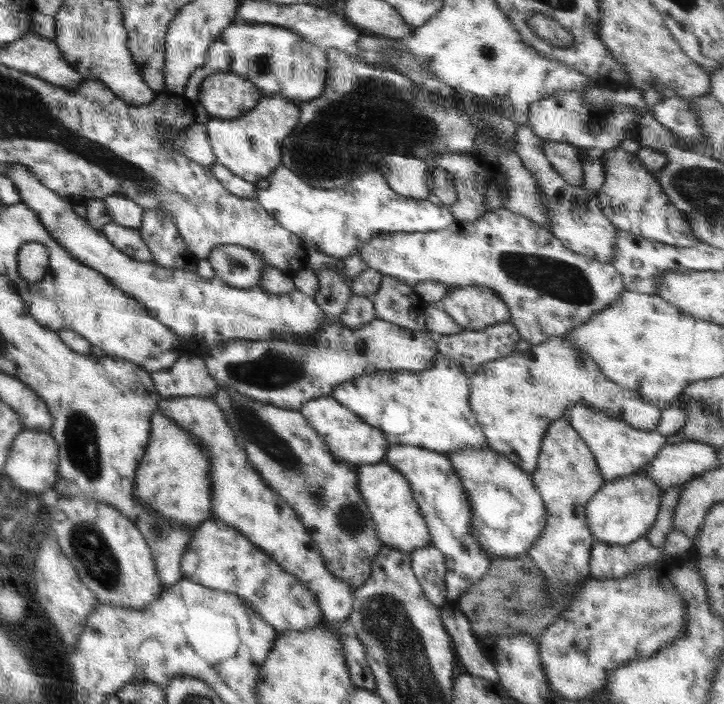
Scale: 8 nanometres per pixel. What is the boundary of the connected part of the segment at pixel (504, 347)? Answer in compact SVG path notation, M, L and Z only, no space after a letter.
M510 322L494 324L481 330L464 329L462 333L437 336L437 352L458 361L470 378L482 363L511 355L520 340Z

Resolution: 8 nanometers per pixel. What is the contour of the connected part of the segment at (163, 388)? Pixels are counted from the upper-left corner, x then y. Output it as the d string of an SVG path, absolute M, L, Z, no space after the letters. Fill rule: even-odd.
M181 354L170 369L151 374L161 398L198 396L212 399L218 385L208 375L203 355Z

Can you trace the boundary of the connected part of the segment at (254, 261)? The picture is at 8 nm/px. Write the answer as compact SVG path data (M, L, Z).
M235 244L216 246L207 260L216 277L230 286L245 289L261 284L262 269L267 266L257 252Z

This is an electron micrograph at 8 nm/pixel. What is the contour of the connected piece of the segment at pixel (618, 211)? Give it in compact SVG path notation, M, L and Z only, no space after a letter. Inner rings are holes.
M618 147L600 154L606 178L595 194L604 216L616 229L677 247L691 247L699 242L692 234L686 214L670 202L654 174L644 168L636 153Z

